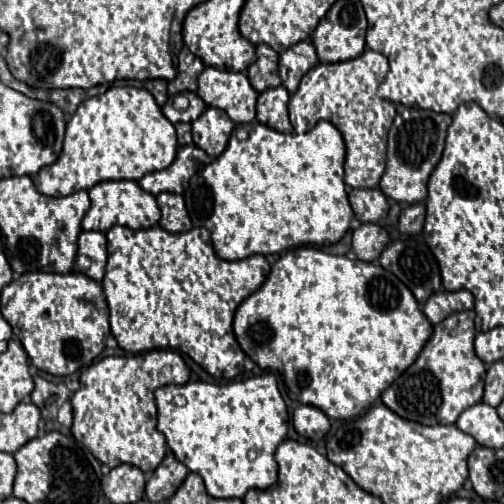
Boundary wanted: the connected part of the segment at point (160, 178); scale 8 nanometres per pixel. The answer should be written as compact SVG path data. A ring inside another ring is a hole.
M195 144L181 146L169 168L143 176L139 180L139 186L153 196L157 196L161 192L181 194L187 188L191 176L197 174L201 168L205 168L209 162L211 162L211 158Z

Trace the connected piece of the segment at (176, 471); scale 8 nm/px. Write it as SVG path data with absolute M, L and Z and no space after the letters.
M167 452L159 468L147 480L147 498L151 502L161 502L169 498L181 486L187 472L189 470L185 468L185 464L181 464L173 452Z

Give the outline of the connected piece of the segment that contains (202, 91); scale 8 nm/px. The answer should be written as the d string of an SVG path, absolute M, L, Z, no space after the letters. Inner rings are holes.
M205 68L199 76L197 94L207 106L225 110L235 124L255 120L257 90L249 84L249 78L243 72Z

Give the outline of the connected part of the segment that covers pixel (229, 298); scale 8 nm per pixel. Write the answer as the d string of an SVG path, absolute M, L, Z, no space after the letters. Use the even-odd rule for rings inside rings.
M113 226L107 232L107 268L103 278L103 292L109 304L111 332L119 346L127 352L145 352L157 348L171 348L191 356L217 380L233 380L243 370L245 354L241 352L233 334L233 314L237 306L253 294L269 274L269 262L255 254L245 260L227 262L213 252L211 234L207 228L193 228L183 234L165 232L161 226L131 230Z

